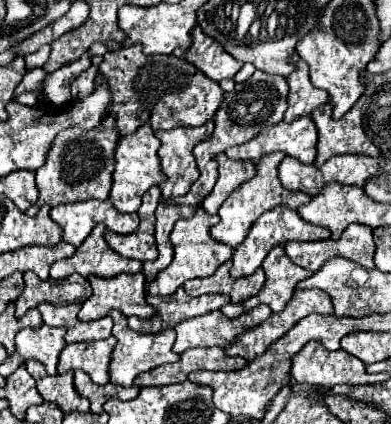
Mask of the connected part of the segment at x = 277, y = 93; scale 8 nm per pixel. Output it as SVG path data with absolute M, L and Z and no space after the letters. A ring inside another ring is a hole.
M256 71L248 81L236 83L234 91L224 93L224 99L220 103L220 109L216 111L214 123L216 129L212 133L212 137L208 141L202 141L194 147L194 157L196 163L200 167L200 177L196 183L192 183L190 191L184 197L178 199L168 199L166 203L184 203L184 205L198 205L214 187L216 179L218 179L218 171L216 171L216 155L224 153L226 149L234 147L234 145L242 145L250 139L254 139L258 133L262 133L264 129L278 125L284 119L284 111L288 107L288 81L282 75L270 75L264 71Z

